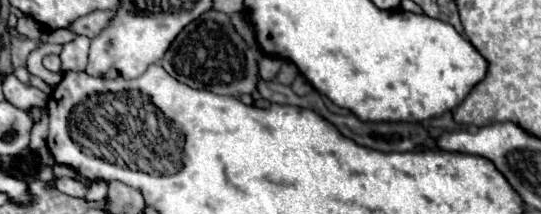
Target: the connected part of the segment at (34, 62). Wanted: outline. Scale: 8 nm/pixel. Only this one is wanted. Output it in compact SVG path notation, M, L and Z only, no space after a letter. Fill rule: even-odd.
M44 43L44 45L40 45L38 49L34 49L32 53L30 53L30 57L28 57L28 73L30 75L36 75L36 77L60 77L60 75L56 75L56 73L50 73L48 69L44 69L44 65L42 65L42 59L46 57L46 55L52 55L52 53L60 53L60 45L50 45L50 43Z

